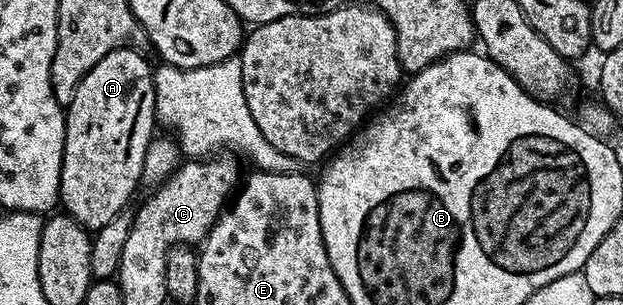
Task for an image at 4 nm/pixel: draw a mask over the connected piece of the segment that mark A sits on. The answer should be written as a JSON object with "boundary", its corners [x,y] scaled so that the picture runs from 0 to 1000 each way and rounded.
{"boundary":[[[215,157],[173,170],[154,223],[132,252],[119,325],[104,351],[96,675],[146,761],[167,748],[180,708],[210,672],[209,646],[228,590],[231,498],[250,439],[247,230],[231,180],[209,161]]]}

